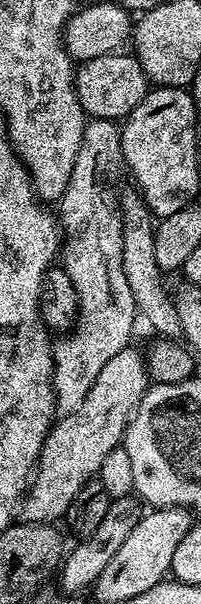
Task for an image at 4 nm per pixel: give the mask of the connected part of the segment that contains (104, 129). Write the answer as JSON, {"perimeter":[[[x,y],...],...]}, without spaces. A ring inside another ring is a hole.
{"perimeter":[[[91,119],[87,123],[80,154],[76,154],[76,166],[72,166],[72,178],[60,201],[60,231],[64,237],[60,249],[60,267],[72,278],[78,295],[78,318],[69,334],[53,345],[54,353],[54,403],[59,413],[65,414],[76,410],[84,402],[84,394],[92,390],[92,382],[100,375],[100,370],[108,363],[108,358],[120,354],[131,343],[130,335],[134,332],[136,309],[132,298],[132,289],[124,274],[124,242],[122,241],[122,218],[116,192],[110,189],[106,179],[114,167],[119,167],[122,158],[122,130],[113,120]]]}

